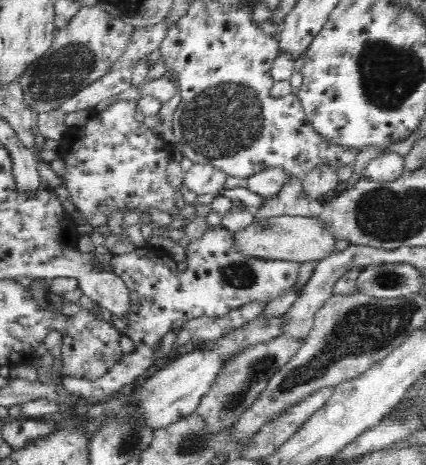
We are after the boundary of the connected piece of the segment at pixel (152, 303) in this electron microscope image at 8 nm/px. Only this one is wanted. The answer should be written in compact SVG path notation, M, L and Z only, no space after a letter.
M221 225L212 227L199 239L187 243L187 246L189 248L188 267L181 272L177 269L177 262L172 259L167 251L151 245L137 248L132 253L125 253L125 255L107 257L111 271L122 276L129 292L129 305L124 313L124 322L126 323L126 333L124 335L133 340L135 350L129 354L123 353L122 359L113 367L107 369L104 374L101 374L101 377L92 380L69 376L63 378L62 384L72 397L73 395L87 399L113 397L132 389L133 383L137 381L136 377L143 376L143 373L156 360L157 347L164 335L173 330L173 321L183 319L186 322L203 317L203 315L207 315L207 318L217 318L217 309L219 309L219 313L223 311L223 315L227 315L231 311L243 307L243 305L249 305L249 303L273 301L273 299L281 298L285 293L289 293L291 287L296 285L298 278L301 276L299 271L301 263L297 261L262 259L262 257L244 255L240 251L237 240L233 238L233 234Z

